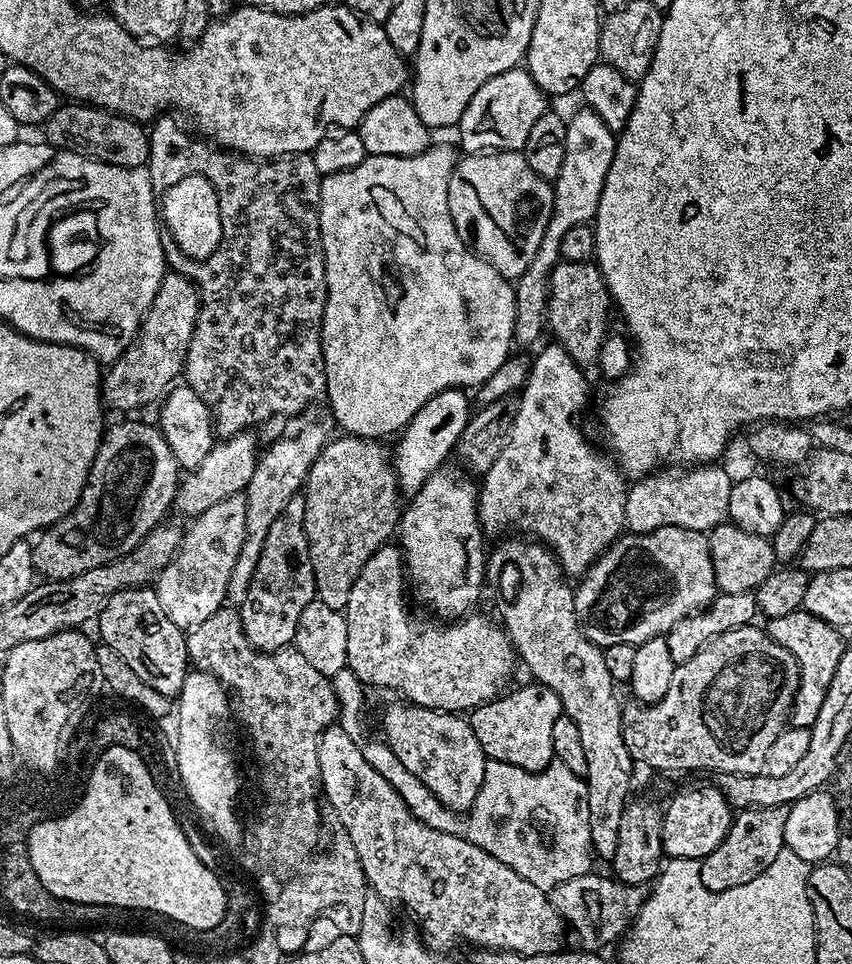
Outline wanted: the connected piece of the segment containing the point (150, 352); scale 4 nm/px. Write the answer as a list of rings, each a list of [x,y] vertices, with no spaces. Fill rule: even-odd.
[[[165,271],[160,288],[154,294],[154,302],[150,302],[144,319],[140,321],[136,337],[119,358],[107,365],[103,373],[100,394],[111,411],[113,408],[116,412],[132,414],[135,408],[144,408],[152,403],[155,405],[177,383],[184,371],[199,309],[199,287],[188,276]]]

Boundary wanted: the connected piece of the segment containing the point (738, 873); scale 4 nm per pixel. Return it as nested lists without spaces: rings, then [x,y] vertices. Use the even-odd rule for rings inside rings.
[[[789,805],[770,806],[769,808],[746,808],[737,811],[732,818],[732,825],[722,838],[718,850],[700,861],[700,877],[711,892],[730,890],[734,886],[746,886],[746,882],[754,882],[780,851],[786,847],[786,818]]]

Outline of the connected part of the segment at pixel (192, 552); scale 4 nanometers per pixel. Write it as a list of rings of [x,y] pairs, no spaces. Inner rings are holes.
[[[231,496],[229,500],[218,502],[218,506],[210,506],[210,510],[189,524],[192,525],[183,533],[180,551],[154,581],[156,597],[162,602],[162,610],[166,610],[166,618],[185,630],[202,626],[210,614],[225,607],[227,582],[246,534],[245,497]]]

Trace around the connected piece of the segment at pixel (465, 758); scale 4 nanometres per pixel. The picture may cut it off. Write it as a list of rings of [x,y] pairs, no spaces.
[[[400,704],[385,710],[382,733],[388,749],[396,756],[396,764],[404,767],[438,803],[445,804],[452,812],[467,813],[474,798],[478,798],[478,790],[482,790],[486,770],[486,757],[482,746],[478,746],[478,738],[474,738],[474,730],[463,715],[440,712],[436,708],[417,708]]]

